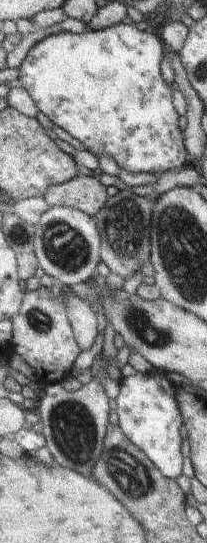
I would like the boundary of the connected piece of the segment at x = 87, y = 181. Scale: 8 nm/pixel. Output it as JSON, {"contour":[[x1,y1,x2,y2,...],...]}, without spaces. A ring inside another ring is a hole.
{"contour":[[85,171,69,182,52,186,45,198,51,207,72,206,92,217,96,217,110,199,108,189,101,182,101,178,96,178]]}

